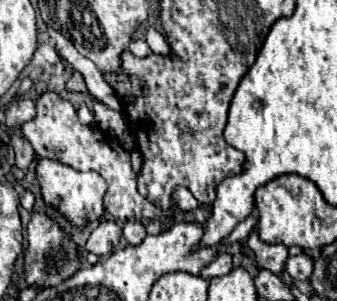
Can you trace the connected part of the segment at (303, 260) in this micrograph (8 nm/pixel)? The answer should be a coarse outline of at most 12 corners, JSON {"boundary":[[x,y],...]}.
{"boundary":[[305,253],[289,257],[285,273],[293,281],[307,281],[313,259]]}

